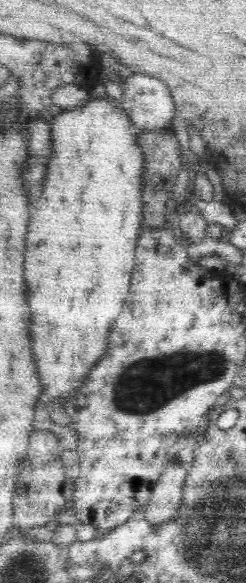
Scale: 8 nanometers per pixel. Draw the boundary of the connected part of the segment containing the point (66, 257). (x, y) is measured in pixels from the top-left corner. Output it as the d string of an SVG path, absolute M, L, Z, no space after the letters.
M89 98L84 106L72 109L59 109L55 112L55 119L51 123L51 137L53 137L53 155L49 159L49 173L43 181L43 191L35 203L35 213L29 223L29 235L27 235L27 251L25 251L25 279L27 279L27 301L33 319L29 321L31 339L33 339L33 360L37 364L37 376L50 400L58 402L64 407L69 401L69 395L77 391L84 380L84 377L92 370L92 367L104 356L107 345L109 345L109 332L112 323L121 313L124 301L128 297L131 285L133 268L135 267L135 249L138 239L143 232L141 221L143 221L143 197L141 194L141 183L143 183L143 150L137 146L136 130L131 118L125 114L121 101L109 98Z

